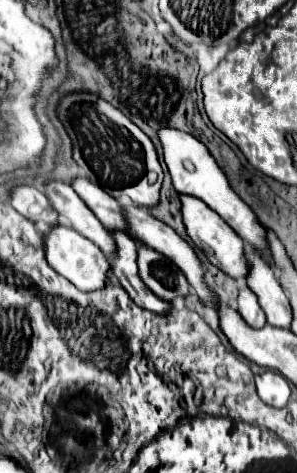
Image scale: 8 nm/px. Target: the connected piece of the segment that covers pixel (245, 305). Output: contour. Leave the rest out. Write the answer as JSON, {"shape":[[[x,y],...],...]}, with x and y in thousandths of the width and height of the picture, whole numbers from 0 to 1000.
{"shape":[[[811,607],[805,615],[805,632],[798,632],[805,649],[798,658],[811,662],[811,670],[825,674],[825,683],[852,696],[879,696],[892,691],[892,662],[879,662],[879,649],[865,641],[865,628],[852,624],[852,615],[838,615],[832,607]]]}

